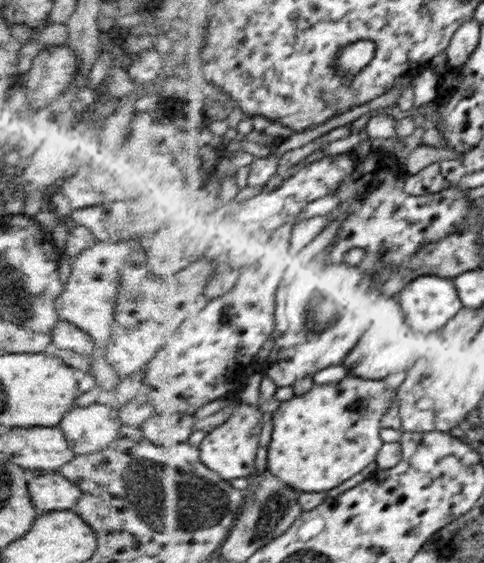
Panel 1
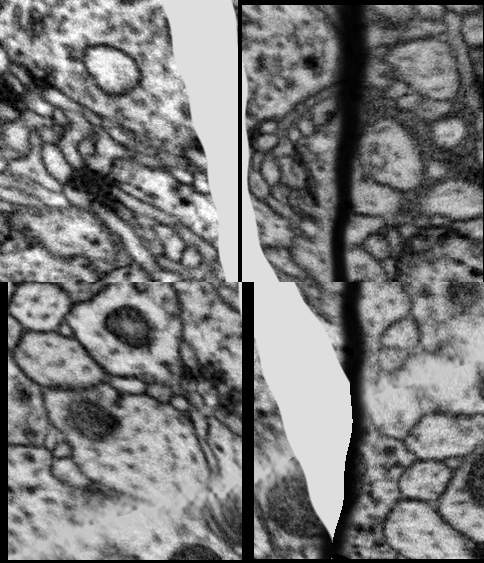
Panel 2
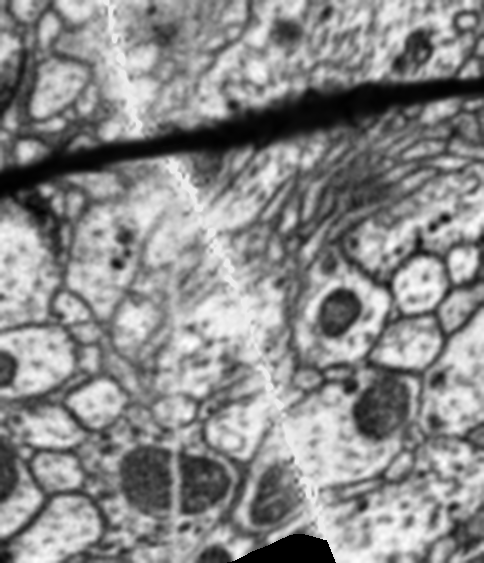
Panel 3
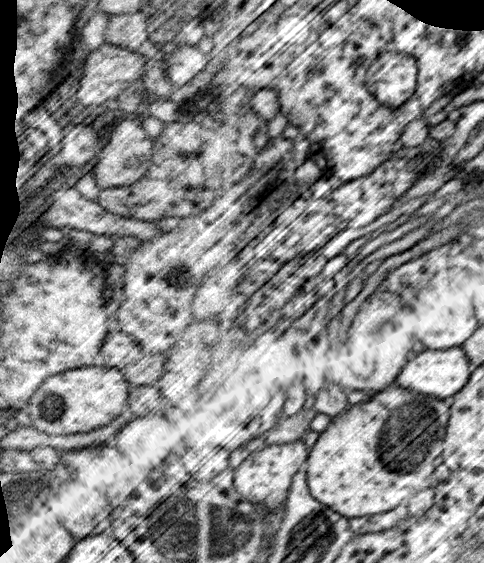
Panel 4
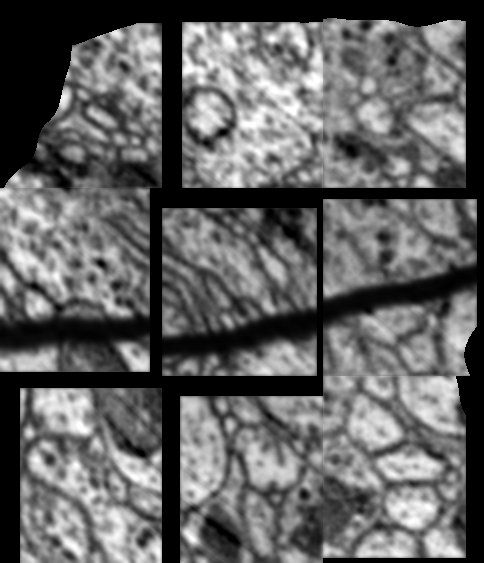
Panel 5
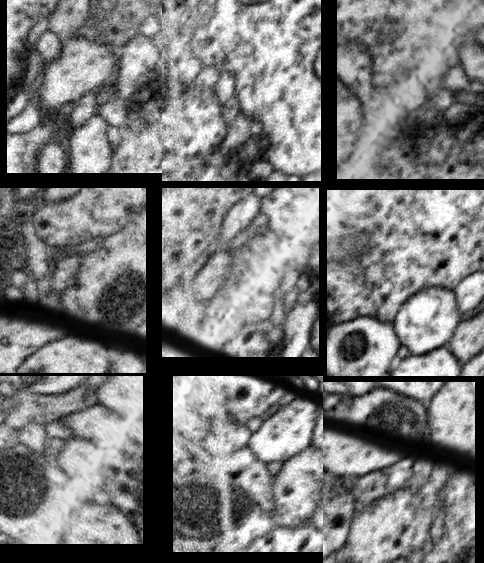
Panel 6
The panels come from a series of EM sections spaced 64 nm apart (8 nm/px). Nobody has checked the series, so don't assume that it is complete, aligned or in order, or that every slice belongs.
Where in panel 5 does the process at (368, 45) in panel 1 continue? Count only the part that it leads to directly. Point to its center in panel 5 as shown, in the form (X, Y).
(208, 114)

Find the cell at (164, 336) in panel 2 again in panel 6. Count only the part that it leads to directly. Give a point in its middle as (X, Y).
(358, 356)

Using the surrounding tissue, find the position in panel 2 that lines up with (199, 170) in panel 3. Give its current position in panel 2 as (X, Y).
(299, 195)

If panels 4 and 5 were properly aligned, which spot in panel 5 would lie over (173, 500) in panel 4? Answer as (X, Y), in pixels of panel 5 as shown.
(324, 476)

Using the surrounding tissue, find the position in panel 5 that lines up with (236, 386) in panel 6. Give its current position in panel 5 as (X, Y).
(315, 405)

